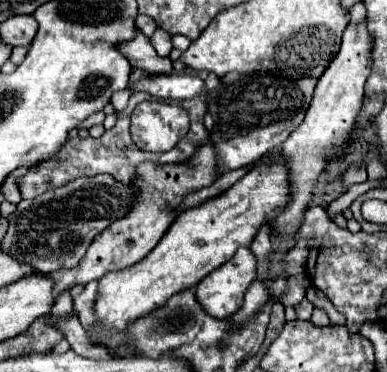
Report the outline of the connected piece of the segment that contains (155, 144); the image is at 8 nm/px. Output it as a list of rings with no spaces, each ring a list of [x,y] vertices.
[[[144,101],[132,113],[132,141],[142,151],[170,151],[190,129],[184,107],[164,101]]]

